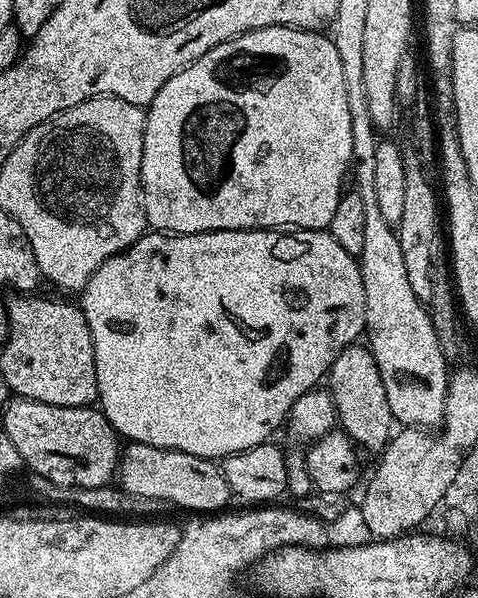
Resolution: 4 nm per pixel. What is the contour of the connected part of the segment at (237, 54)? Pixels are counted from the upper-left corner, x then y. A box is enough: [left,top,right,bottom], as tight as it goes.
[142,25,354,235]

